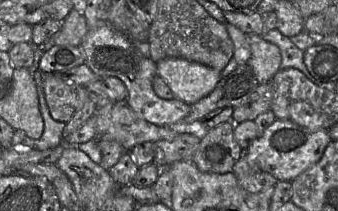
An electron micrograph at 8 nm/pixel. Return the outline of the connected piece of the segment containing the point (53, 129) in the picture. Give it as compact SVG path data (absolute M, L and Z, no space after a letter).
M33 63L33 65L29 68L29 71L37 87L38 106L44 122L44 129L41 137L38 140L34 141L34 149L45 151L55 148L63 142L62 132L65 128L66 123L57 122L50 117L41 84L44 73L40 70L37 70L37 65L38 64Z

